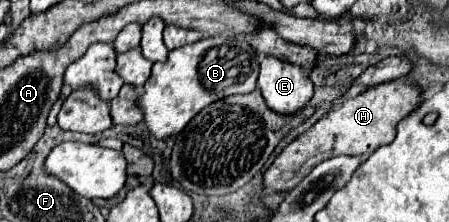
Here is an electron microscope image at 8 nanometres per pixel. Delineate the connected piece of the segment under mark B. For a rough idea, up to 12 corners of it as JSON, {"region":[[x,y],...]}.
{"region":[[201,38],[153,64],[137,108],[157,140],[253,92],[259,54]]}

